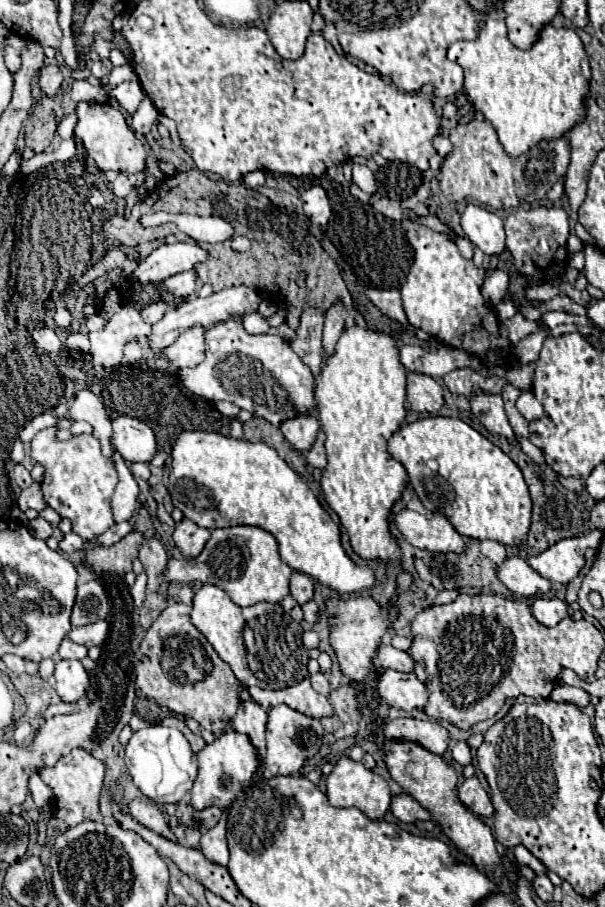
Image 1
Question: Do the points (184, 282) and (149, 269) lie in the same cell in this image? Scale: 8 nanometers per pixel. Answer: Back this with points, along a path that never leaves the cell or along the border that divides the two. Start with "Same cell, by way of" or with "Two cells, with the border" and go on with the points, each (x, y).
Two cells, with the border (161, 285), (162, 282), (165, 282), (165, 279), (169, 279), (173, 275), (195, 270)

